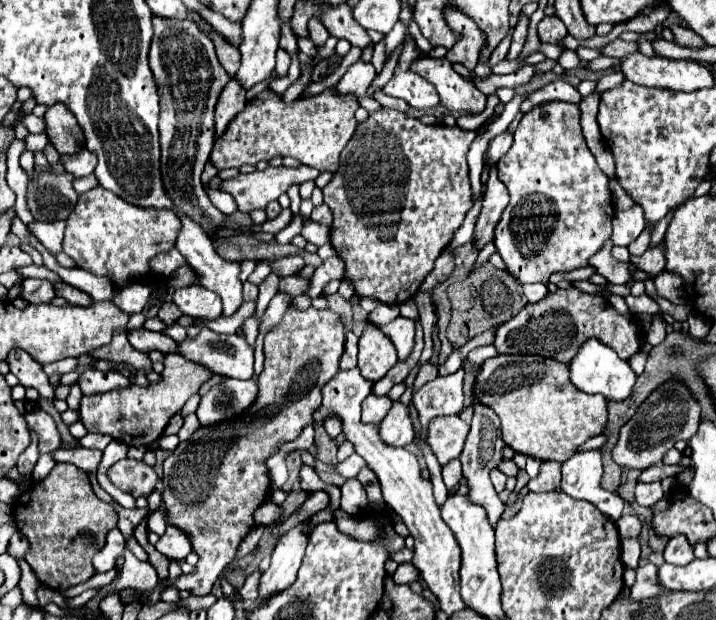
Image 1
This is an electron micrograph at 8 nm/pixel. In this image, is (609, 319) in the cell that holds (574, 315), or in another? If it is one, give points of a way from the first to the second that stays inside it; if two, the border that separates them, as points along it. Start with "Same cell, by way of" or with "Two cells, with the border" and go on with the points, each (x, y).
Same cell, by way of (592, 318)

